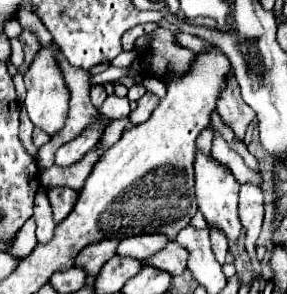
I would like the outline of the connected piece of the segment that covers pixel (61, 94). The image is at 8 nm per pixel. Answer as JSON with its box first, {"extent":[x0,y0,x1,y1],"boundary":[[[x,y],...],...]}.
{"extent":[24,41,70,135],"boundary":[[[54,41],[48,47],[40,47],[40,51],[36,53],[28,71],[24,73],[24,83],[26,83],[26,89],[28,89],[24,105],[28,109],[28,115],[30,115],[30,119],[36,127],[48,131],[50,135],[64,127],[66,117],[68,117],[68,101],[70,101],[68,87],[64,83],[64,75],[62,75],[58,63],[56,63],[58,51],[60,51],[60,47]]]}

